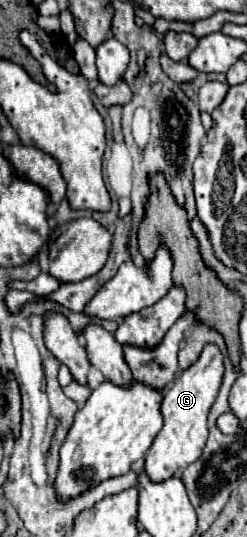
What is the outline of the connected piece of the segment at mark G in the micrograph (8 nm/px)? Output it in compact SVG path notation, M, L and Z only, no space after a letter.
M206 345L200 359L184 373L180 373L170 387L164 389L166 393L166 397L162 399L164 425L144 457L144 473L146 477L150 477L150 481L154 483L166 481L200 457L208 439L206 417L218 395L222 373L224 373L224 363L220 351L216 349L216 345Z

